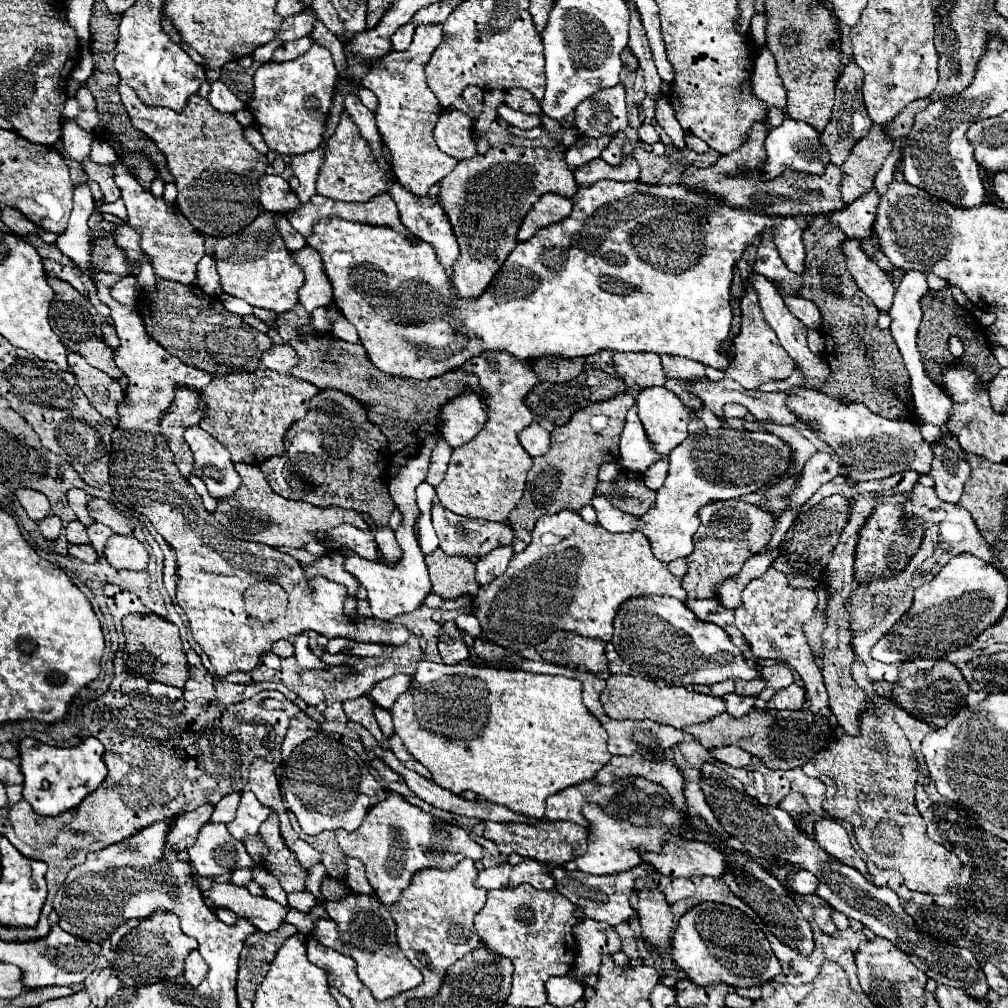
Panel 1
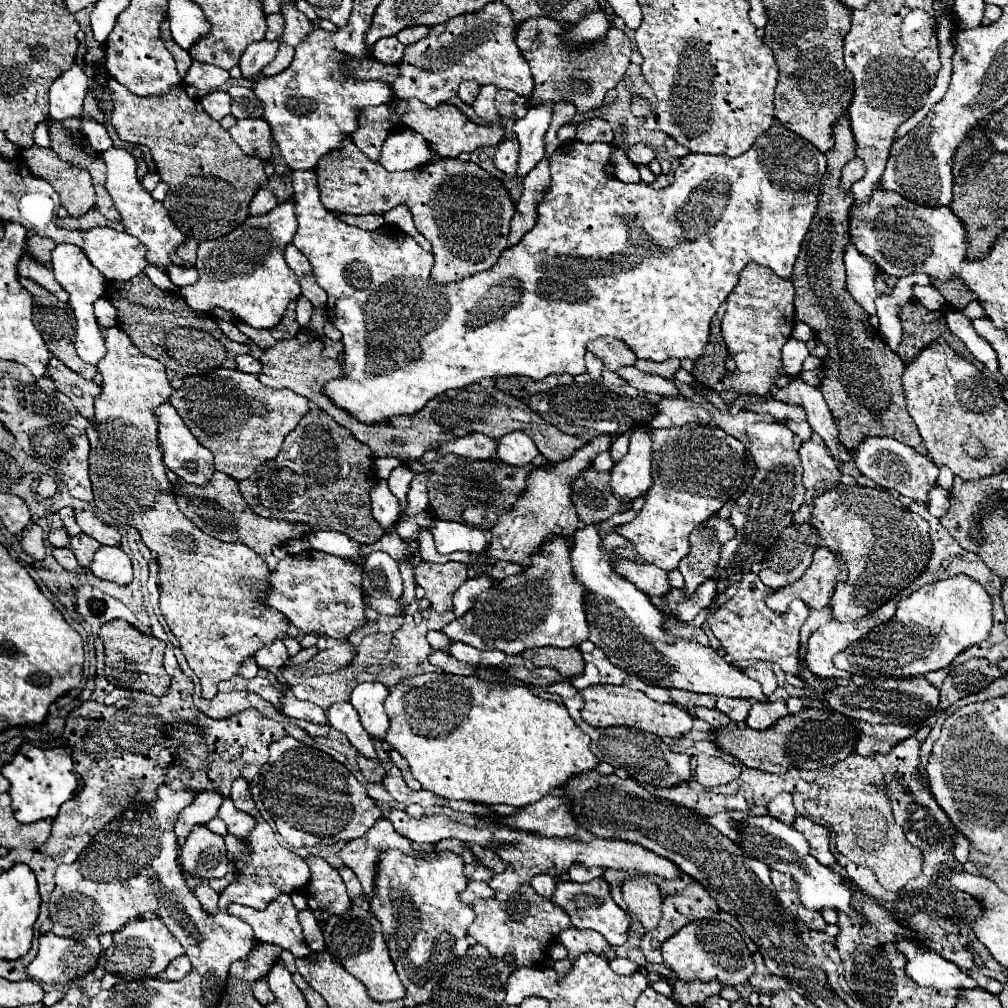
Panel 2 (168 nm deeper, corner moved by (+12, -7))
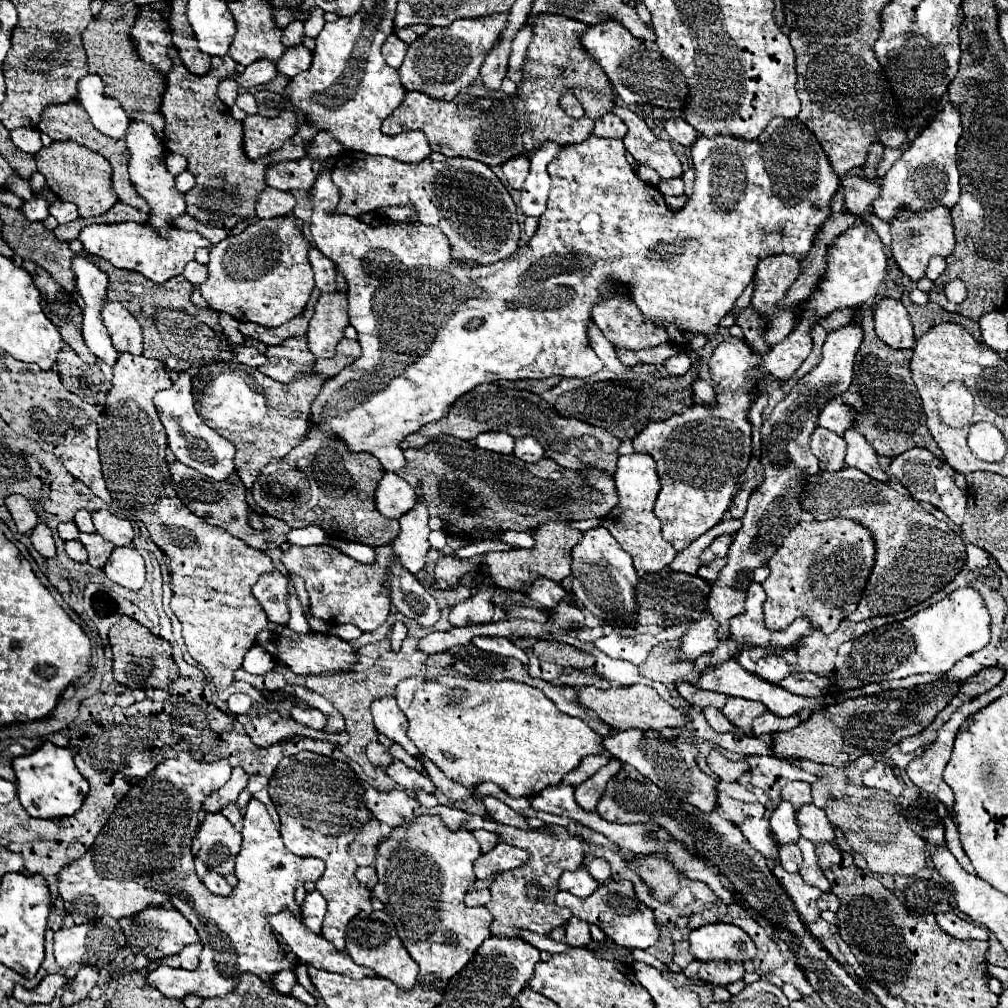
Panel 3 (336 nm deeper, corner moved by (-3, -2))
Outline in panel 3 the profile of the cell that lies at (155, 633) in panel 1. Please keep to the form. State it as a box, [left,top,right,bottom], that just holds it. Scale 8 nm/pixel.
[109,618,179,688]

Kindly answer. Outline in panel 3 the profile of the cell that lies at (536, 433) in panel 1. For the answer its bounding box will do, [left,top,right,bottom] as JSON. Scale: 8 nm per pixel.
[513,438,543,462]

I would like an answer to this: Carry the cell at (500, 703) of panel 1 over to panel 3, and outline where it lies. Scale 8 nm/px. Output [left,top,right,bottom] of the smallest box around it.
[395,672,603,796]

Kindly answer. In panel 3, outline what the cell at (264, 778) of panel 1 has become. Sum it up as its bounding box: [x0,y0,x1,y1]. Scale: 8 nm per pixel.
[59,752,325,1000]

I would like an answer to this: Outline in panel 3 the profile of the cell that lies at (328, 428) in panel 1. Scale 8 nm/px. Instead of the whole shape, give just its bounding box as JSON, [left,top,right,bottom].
[251,434,399,548]

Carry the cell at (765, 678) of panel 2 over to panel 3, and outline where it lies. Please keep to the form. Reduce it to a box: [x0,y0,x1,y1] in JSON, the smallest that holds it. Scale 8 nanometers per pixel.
[755,654,791,682]

